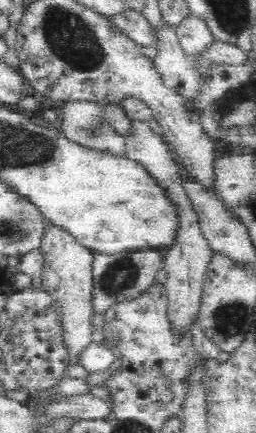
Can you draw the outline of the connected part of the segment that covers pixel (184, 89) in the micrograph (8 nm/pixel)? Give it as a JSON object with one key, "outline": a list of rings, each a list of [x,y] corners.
{"outline":[[[161,22],[156,30],[157,52],[152,59],[153,67],[165,87],[172,88],[178,96],[190,101],[199,93],[201,87],[199,75],[195,73],[193,63],[185,58],[175,27]]]}

